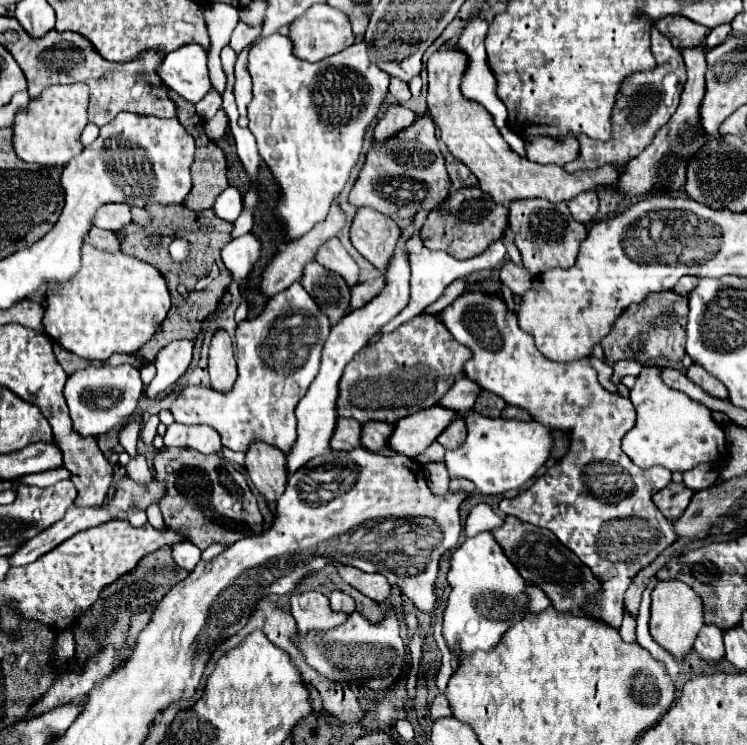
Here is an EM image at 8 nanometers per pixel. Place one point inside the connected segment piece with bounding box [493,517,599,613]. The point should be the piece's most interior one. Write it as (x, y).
(542, 560)

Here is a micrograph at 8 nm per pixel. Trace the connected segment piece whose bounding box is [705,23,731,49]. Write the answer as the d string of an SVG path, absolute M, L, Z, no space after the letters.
M719 25L719 27L715 27L715 29L711 29L711 33L707 35L707 39L705 39L705 45L709 47L709 49L713 49L713 47L717 47L717 45L721 45L727 37L729 37L729 31L731 31L731 25Z

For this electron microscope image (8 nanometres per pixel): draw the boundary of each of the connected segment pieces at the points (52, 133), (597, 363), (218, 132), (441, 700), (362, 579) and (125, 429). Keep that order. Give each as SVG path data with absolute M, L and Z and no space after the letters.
M85 83L49 85L39 97L31 99L25 109L17 111L17 119L13 123L13 147L17 157L41 167L59 167L79 155L83 151L79 137L89 123L87 105L89 89Z
M589 357L591 365L597 371L600 384L609 392L617 392L616 385L612 382L613 368L597 357Z
M219 109L217 115L211 117L211 119L205 123L205 133L207 133L207 137L209 137L211 141L221 139L221 137L225 135L225 131L227 131L227 123L229 123L229 119L227 119L225 111Z
M437 695L431 703L431 719L439 719L439 717L451 717L451 709L449 709L449 703L445 699L445 695Z
M339 565L337 571L343 577L343 581L347 581L351 587L361 591L363 595L367 595L375 603L383 603L389 597L391 585L385 577L381 577L377 573L363 573L363 571L349 567L349 565Z
M129 421L127 425L123 425L121 429L119 429L119 443L123 445L123 449L133 457L133 455L137 455L137 435L139 435L139 431L141 431L141 425L139 425L139 421Z

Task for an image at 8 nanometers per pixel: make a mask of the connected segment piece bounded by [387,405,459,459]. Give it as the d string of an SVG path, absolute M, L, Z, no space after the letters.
M437 405L411 413L395 423L387 445L399 455L415 459L441 435L441 431L457 415L459 413L445 407L437 407Z

